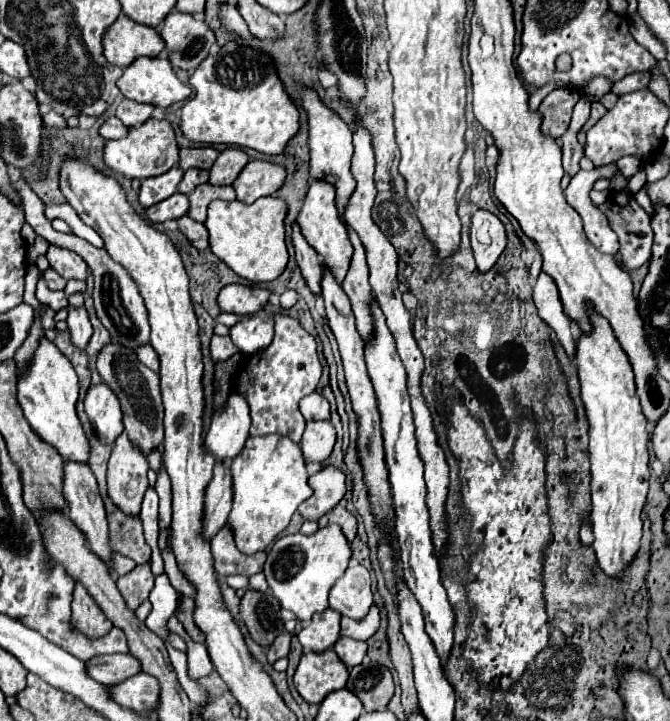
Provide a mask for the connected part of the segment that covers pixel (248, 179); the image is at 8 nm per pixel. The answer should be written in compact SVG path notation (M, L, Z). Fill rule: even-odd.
M252 160L240 172L238 180L232 184L238 200L244 204L256 202L260 196L272 196L284 184L286 168L282 164L272 164L264 160Z

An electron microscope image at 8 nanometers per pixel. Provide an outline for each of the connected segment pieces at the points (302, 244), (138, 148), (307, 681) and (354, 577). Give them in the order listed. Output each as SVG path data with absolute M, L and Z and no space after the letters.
M294 224L294 248L296 248L296 262L298 262L300 270L302 270L302 276L306 280L306 286L318 298L320 296L322 266L320 266L318 254L310 248L310 244L304 240L302 232L298 230L298 224Z
M150 118L142 126L130 128L128 136L122 140L108 140L104 148L104 160L106 164L114 170L124 174L126 178L150 178L150 176L160 176L168 172L172 166L176 166L178 158L178 142L176 142L176 132L168 120L154 120Z
M324 650L324 654L306 652L304 658L300 658L300 664L294 674L294 686L308 704L320 704L330 692L344 688L346 682L348 682L348 670L340 662L340 658L336 656L334 650Z
M350 566L330 590L330 608L342 616L360 620L372 606L370 572L364 566Z

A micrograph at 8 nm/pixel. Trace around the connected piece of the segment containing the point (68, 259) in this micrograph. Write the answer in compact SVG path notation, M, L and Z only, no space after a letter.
M50 244L48 252L46 252L46 258L50 262L50 268L56 270L66 280L70 280L70 278L86 280L88 278L86 262L78 254L74 254L72 250L64 250L64 248L58 248L58 246Z

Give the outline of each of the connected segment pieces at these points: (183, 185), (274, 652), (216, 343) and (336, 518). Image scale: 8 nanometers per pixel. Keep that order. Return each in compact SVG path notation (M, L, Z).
M196 168L186 170L182 182L178 184L178 192L190 194L196 186L200 186L200 184L204 184L204 182L208 182L208 170L196 170Z
M284 630L284 632L272 642L272 646L268 648L268 662L270 662L270 664L274 664L278 658L284 658L284 656L290 652L290 638L292 638L292 634Z
M212 336L212 344L210 344L210 352L212 352L212 360L214 362L222 362L228 360L230 356L238 354L240 350L236 350L236 346L230 342L230 336Z
M338 504L336 508L332 508L332 510L328 512L328 518L330 518L330 522L334 522L334 524L338 524L338 526L342 528L344 536L346 536L350 542L354 540L354 536L356 536L356 518L344 508L344 504Z

